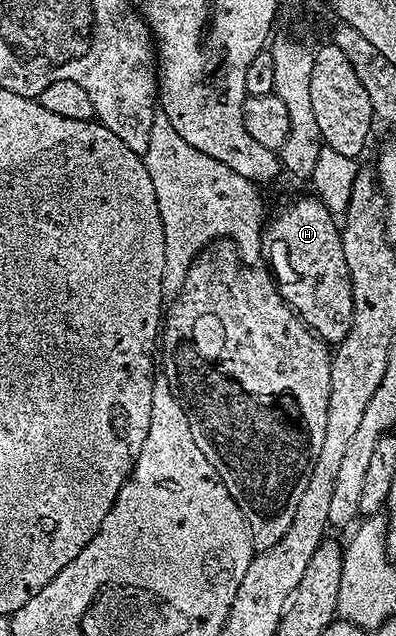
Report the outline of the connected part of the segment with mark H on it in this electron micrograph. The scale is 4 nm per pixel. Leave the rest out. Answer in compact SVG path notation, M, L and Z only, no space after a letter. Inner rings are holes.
M317 196L309 197L296 199L271 222L269 219L260 235L260 242L263 247L266 245L266 258L270 261L268 270L278 285L280 296L316 337L327 344L337 344L344 340L344 336L348 336L348 328L352 328L352 280L348 272L348 260L344 260L342 232L335 215Z

